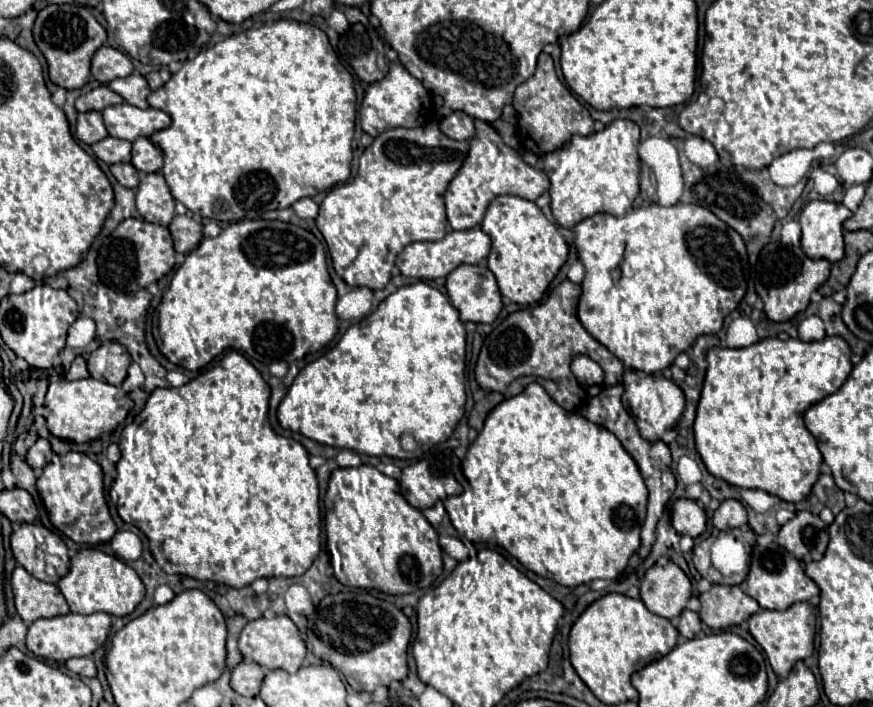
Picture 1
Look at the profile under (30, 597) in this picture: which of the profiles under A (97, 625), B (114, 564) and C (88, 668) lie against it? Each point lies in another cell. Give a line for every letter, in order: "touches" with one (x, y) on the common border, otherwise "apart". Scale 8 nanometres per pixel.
A: touches (49, 617)
B: touches (63, 596)
C: apart

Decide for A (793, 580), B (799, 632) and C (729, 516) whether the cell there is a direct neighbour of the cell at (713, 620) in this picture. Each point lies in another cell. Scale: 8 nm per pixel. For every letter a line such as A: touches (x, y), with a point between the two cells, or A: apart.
A: touches (750, 596)
B: touches (753, 614)
C: apart

